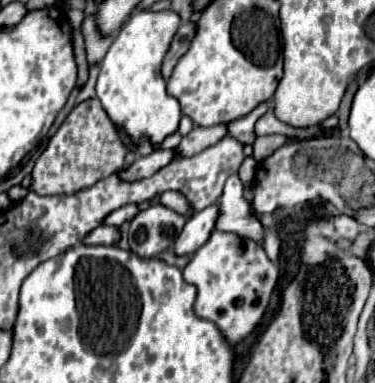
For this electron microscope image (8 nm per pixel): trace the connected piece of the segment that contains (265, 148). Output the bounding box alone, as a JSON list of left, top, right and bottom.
[253,135,285,161]

